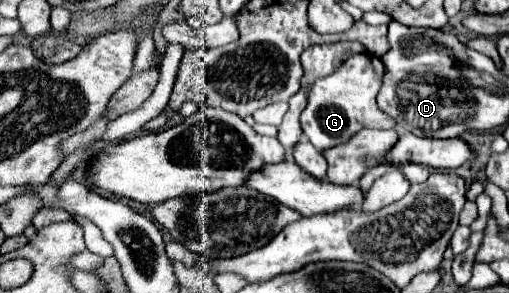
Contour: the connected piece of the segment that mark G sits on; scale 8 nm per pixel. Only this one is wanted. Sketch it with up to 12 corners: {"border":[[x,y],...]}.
{"border":[[372,53],[312,85],[302,131],[318,151],[364,127],[396,129],[376,105]]}

